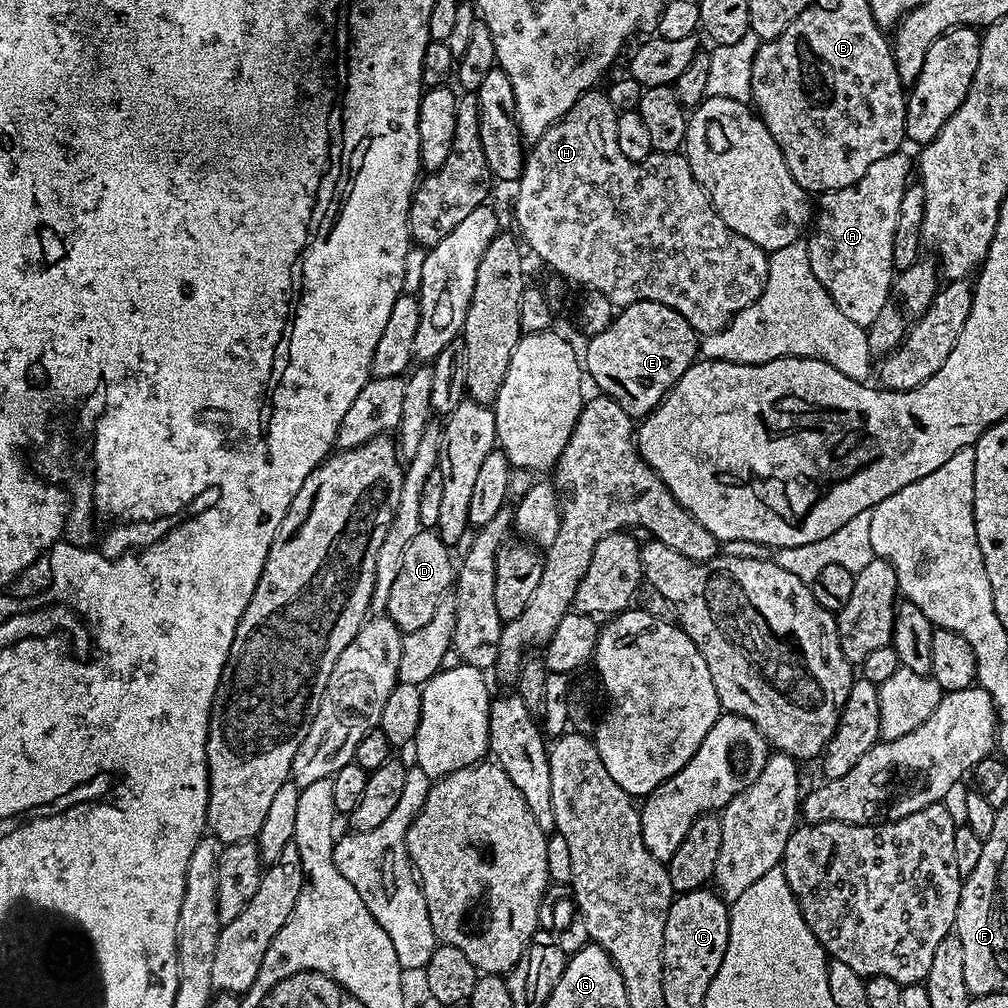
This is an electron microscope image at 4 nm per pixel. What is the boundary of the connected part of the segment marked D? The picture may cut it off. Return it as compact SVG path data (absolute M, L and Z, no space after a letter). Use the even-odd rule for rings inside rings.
M422 530L414 534L410 546L406 546L406 554L402 554L402 566L398 566L398 578L394 581L393 588L390 589L390 602L386 615L400 627L401 633L422 630L430 618L438 610L438 602L442 602L449 595L454 584L454 556L450 553L449 545L442 542L442 538L434 530Z

